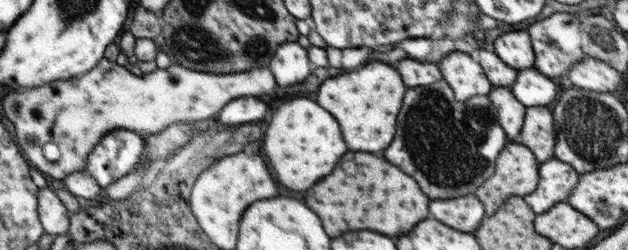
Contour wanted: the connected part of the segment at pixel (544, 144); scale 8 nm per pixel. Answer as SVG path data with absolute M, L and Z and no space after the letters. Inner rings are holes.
M551 106L527 108L521 132L517 139L511 140L513 143L519 143L530 148L540 163L554 158L556 141Z

